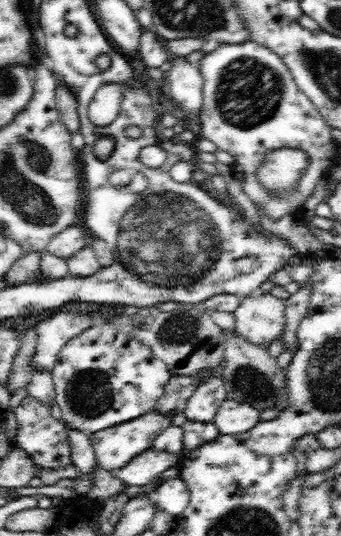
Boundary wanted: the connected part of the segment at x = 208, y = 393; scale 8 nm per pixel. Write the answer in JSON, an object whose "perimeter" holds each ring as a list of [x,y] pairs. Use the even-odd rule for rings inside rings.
{"perimeter":[[[212,378],[196,388],[194,396],[186,404],[184,416],[190,422],[212,424],[224,400],[228,400],[228,392],[224,388],[222,378]]]}

